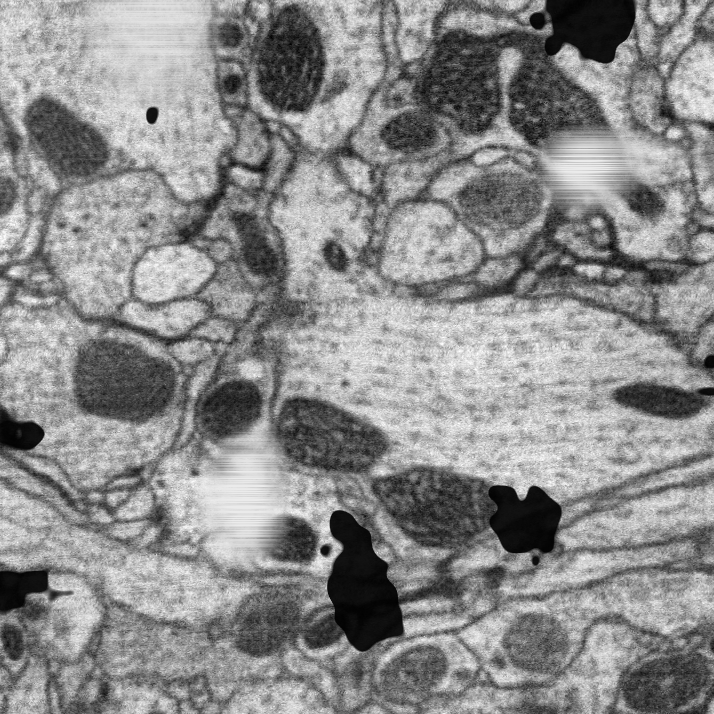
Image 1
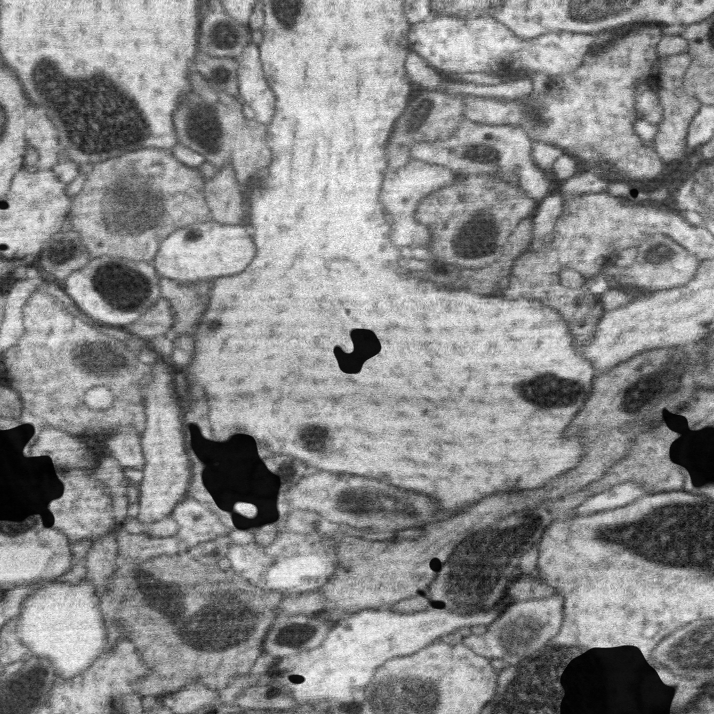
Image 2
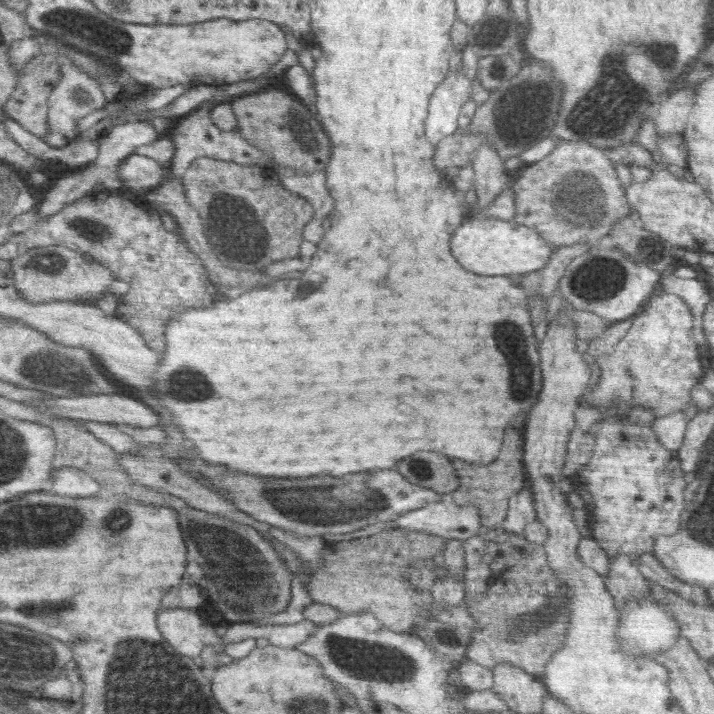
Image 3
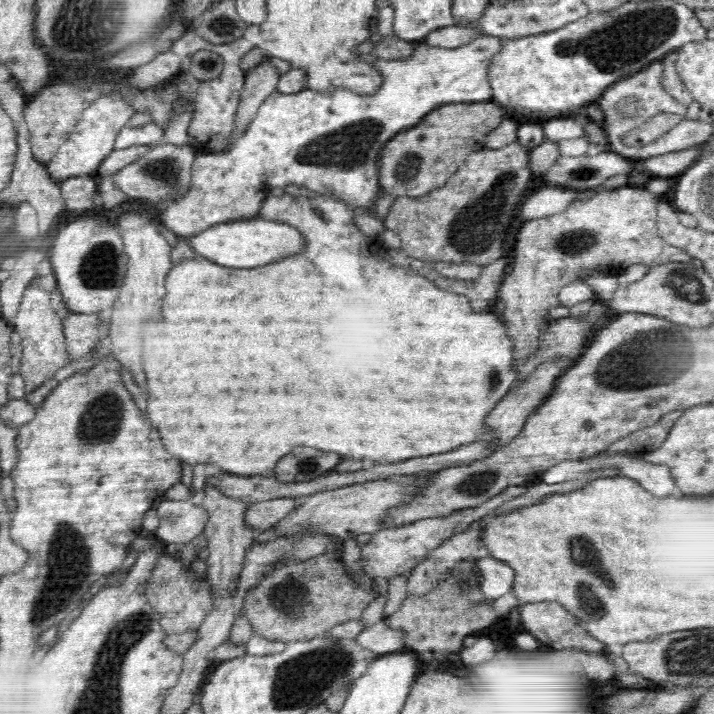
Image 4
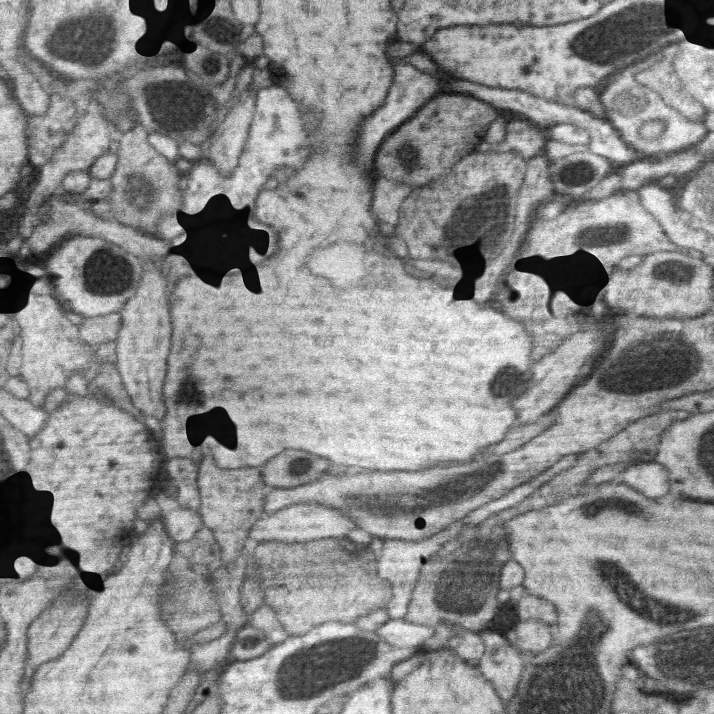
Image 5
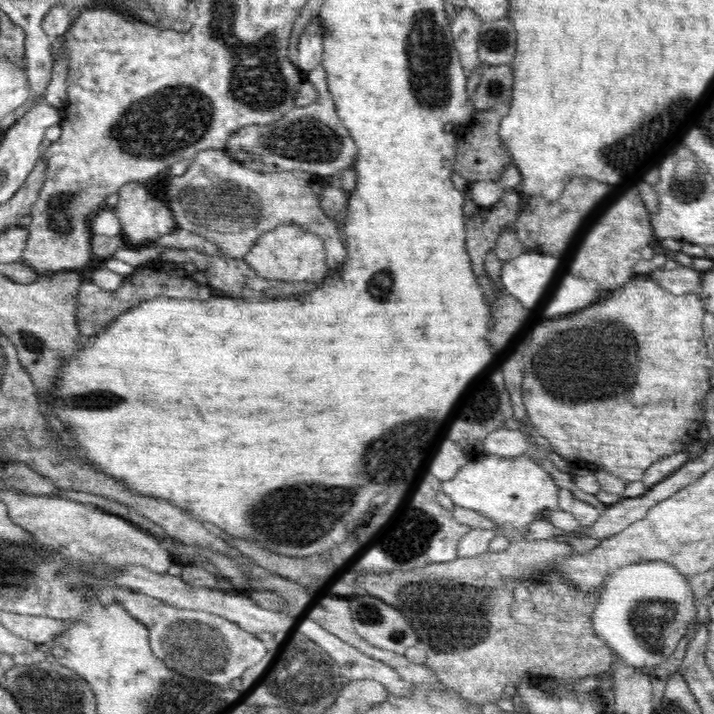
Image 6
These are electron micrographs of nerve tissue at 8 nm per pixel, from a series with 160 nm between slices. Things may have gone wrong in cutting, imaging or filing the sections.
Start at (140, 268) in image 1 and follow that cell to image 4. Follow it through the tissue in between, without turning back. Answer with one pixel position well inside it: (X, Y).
(245, 244)

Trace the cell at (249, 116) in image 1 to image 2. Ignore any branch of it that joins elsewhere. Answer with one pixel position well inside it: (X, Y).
(212, 123)

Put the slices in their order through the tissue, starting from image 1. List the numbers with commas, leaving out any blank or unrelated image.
1, 6, 2, 3, 5, 4

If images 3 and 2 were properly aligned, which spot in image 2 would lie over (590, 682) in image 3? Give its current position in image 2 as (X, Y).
(123, 682)

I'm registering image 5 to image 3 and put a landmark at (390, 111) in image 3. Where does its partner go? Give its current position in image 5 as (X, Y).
(323, 111)

